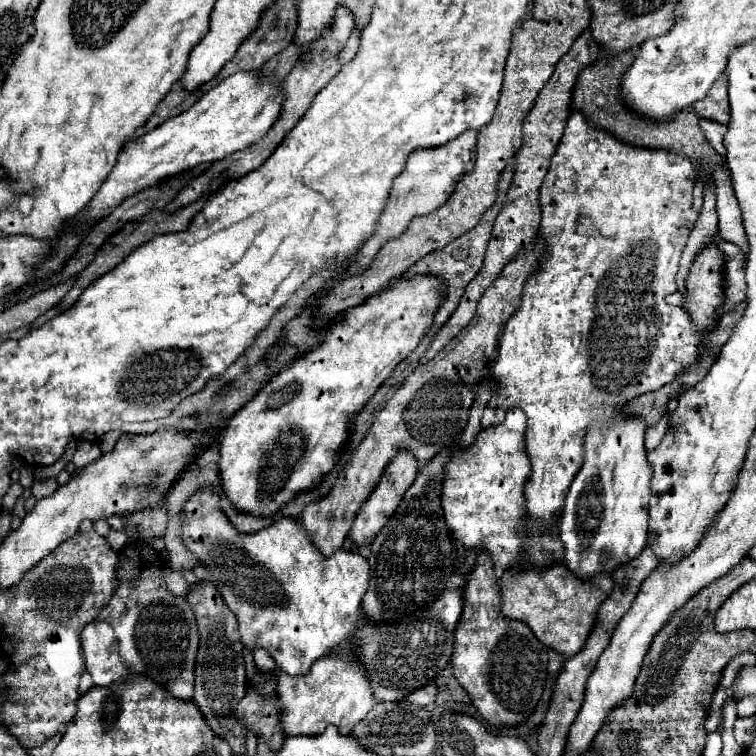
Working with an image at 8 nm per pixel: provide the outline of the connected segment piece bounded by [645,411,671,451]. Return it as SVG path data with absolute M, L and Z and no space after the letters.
M665 411L665 415L661 417L661 421L657 425L647 427L647 433L645 433L645 449L647 451L653 451L661 443L661 439L667 433L669 425L671 425L671 415Z

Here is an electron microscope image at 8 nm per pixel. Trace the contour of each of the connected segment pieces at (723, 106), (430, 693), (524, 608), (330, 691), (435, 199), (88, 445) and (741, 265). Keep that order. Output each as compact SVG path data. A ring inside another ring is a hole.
M721 73L721 77L713 83L711 91L707 93L707 97L695 101L691 109L699 117L713 119L717 123L727 125L727 119L729 119L729 103L727 103L727 77L725 77L725 73Z
M427 685L427 687L421 687L419 691L407 695L407 699L403 701L411 701L411 703L419 703L419 705L429 705L435 701L435 695L437 695L437 685Z
M553 565L545 571L507 571L501 579L503 615L507 619L527 623L543 645L565 657L573 657L585 647L597 623L599 607L611 591L611 579L599 579L599 583L579 583L579 579L575 579L571 571L565 571L563 565Z
M351 641L343 643L331 655L319 659L311 673L301 677L291 677L287 673L279 673L279 723L283 735L319 735L327 725L339 727L341 735L349 735L355 723L365 719L365 715L377 703L371 695L371 683L363 677L363 667L355 659L355 645Z
M465 131L463 135L453 139L451 143L431 147L431 149L417 149L417 151L411 153L403 173L397 175L395 181L393 181L387 211L381 213L377 231L373 233L371 239L367 239L367 245L363 245L359 249L357 257L355 257L355 263L349 267L351 275L363 271L369 265L369 261L373 259L373 255L377 255L377 249L383 243L387 243L387 239L399 237L407 229L407 225L411 223L413 217L427 215L427 213L435 211L435 207L441 207L445 203L445 199L451 195L455 183L467 171L471 171L471 167L475 165L475 135L477 135L475 131Z
M79 441L77 443L77 451L73 455L75 471L81 471L85 465L97 461L99 457L101 457L101 451L99 451L97 443L93 443L93 441Z
M719 241L719 249L725 253L725 305L721 309L725 313L745 299L745 253L729 241Z

